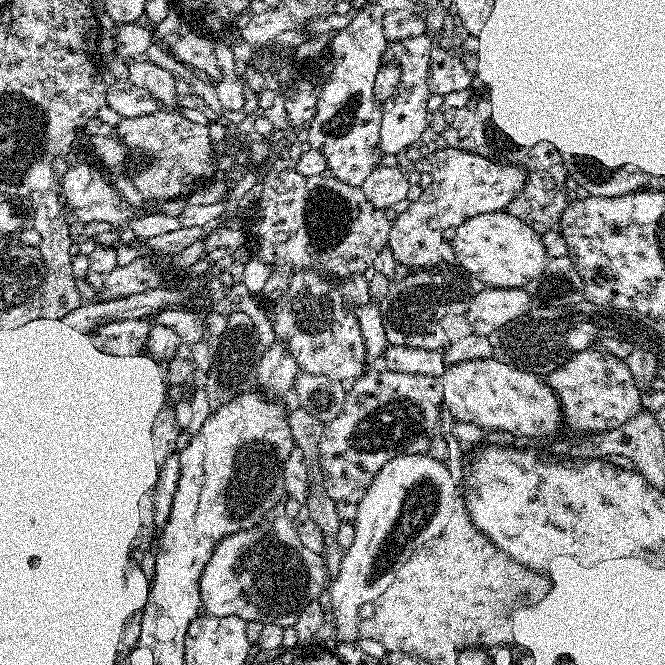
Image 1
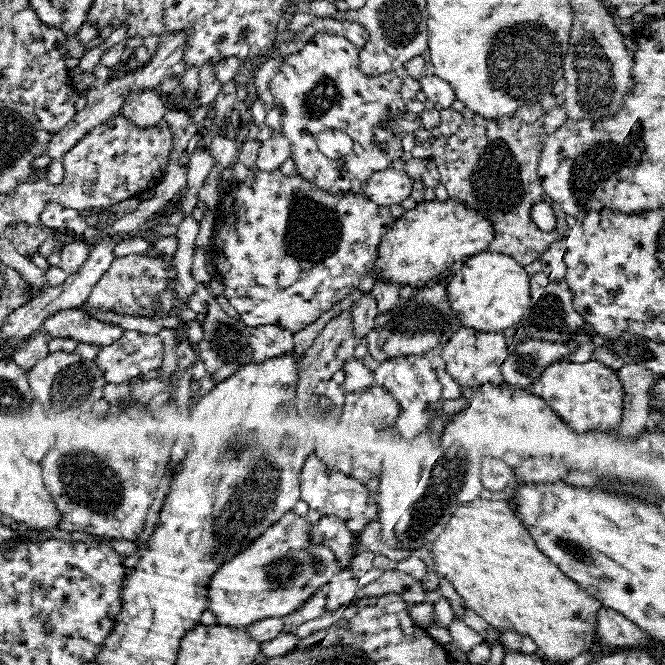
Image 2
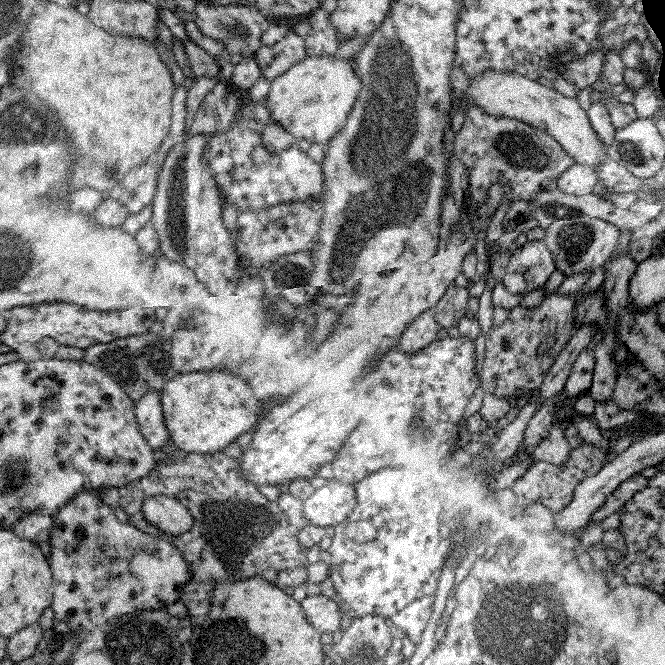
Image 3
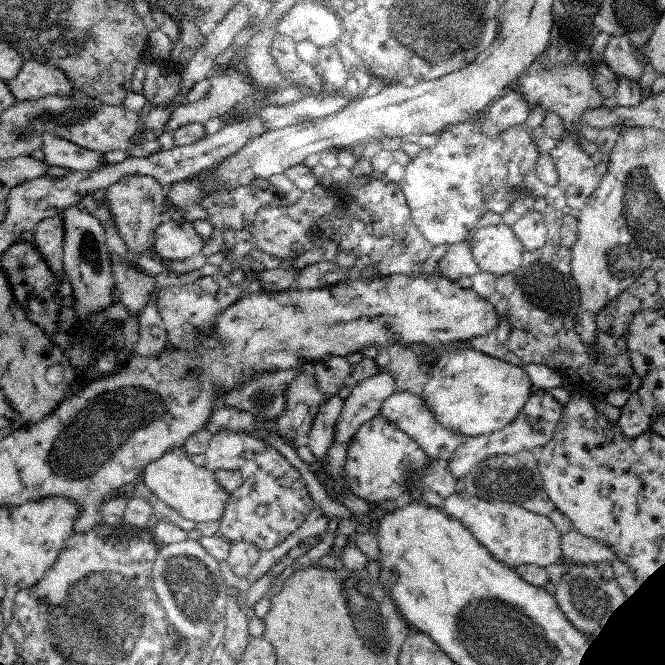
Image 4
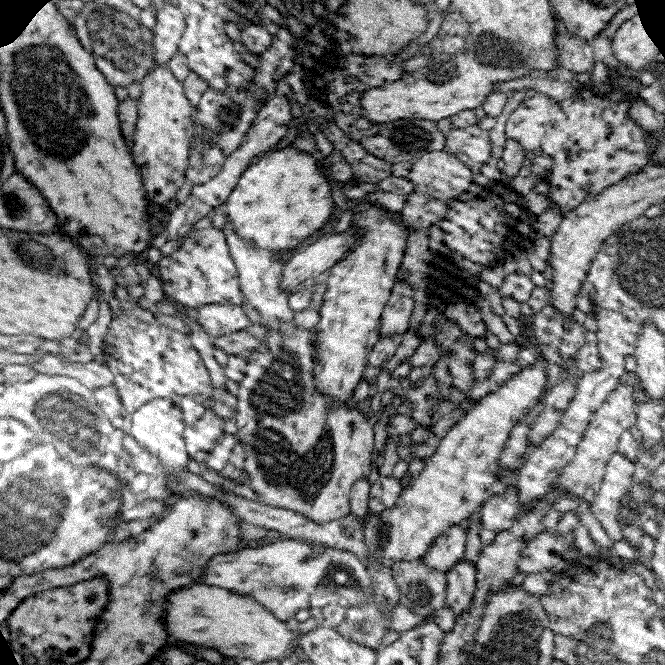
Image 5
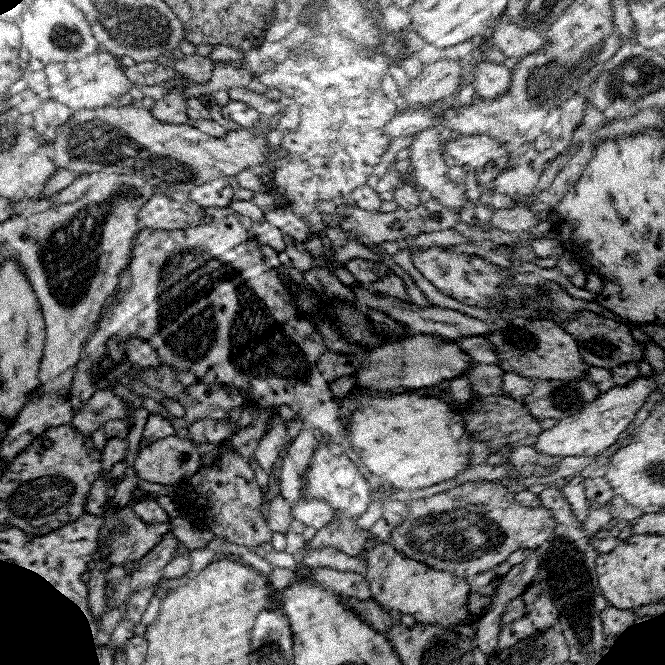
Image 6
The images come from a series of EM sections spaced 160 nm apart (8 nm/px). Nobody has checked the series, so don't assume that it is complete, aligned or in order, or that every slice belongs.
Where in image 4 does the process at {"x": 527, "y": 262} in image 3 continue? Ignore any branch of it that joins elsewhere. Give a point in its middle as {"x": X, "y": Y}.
{"x": 175, "y": 241}

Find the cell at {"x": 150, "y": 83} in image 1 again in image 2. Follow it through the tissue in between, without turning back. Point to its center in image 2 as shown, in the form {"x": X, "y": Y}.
{"x": 147, "y": 109}

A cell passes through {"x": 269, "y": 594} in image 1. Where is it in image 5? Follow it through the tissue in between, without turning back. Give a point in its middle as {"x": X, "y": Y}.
{"x": 157, "y": 427}

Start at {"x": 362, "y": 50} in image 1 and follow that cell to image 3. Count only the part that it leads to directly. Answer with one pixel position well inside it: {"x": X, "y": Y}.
{"x": 406, "y": 560}

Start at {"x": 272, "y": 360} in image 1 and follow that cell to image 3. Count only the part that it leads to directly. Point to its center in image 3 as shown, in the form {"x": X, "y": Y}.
{"x": 420, "y": 332}

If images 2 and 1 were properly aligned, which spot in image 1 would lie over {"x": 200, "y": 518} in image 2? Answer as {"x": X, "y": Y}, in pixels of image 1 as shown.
{"x": 196, "y": 517}

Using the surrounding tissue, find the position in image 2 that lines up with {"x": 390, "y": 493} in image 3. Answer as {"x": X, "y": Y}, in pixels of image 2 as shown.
{"x": 336, "y": 175}

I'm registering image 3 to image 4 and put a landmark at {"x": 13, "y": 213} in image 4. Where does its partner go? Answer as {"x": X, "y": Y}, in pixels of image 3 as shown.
{"x": 609, "y": 175}

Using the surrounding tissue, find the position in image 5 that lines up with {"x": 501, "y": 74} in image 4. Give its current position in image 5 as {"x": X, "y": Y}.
{"x": 601, "y": 199}

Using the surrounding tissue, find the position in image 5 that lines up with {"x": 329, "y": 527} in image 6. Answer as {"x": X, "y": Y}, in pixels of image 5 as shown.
{"x": 162, "y": 236}

